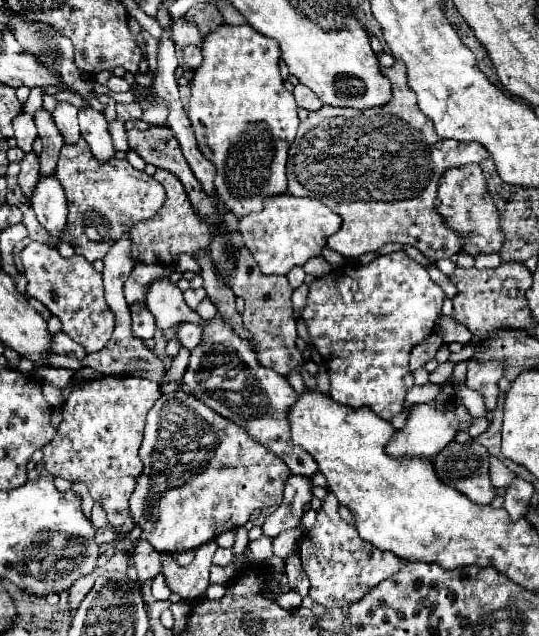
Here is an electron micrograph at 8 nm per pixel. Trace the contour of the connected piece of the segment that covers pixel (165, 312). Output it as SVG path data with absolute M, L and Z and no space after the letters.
M159 278L151 282L145 296L145 304L155 316L157 328L161 330L171 328L180 322L191 322L200 327L204 324L197 312L185 304L183 292L169 278Z

